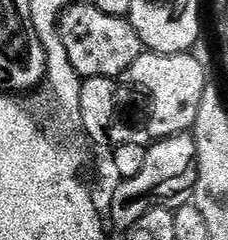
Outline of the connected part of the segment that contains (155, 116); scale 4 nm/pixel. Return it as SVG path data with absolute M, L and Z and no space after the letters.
M143 51L133 62L129 79L135 84L147 87L147 96L151 105L147 108L147 132L152 141L164 140L173 134L191 132L197 122L197 110L201 110L201 98L209 76L201 61L191 52L161 54Z

